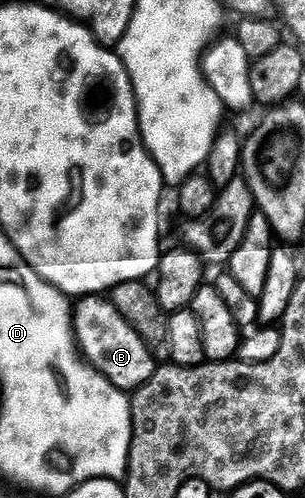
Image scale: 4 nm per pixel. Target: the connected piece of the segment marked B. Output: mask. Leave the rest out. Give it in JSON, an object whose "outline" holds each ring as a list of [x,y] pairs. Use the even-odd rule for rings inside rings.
{"outline":[[[86,295],[76,300],[73,307],[73,338],[76,339],[85,362],[121,391],[132,393],[153,376],[154,352],[141,340],[139,333],[131,329],[123,313],[119,313],[119,309],[115,309],[108,298]]]}

